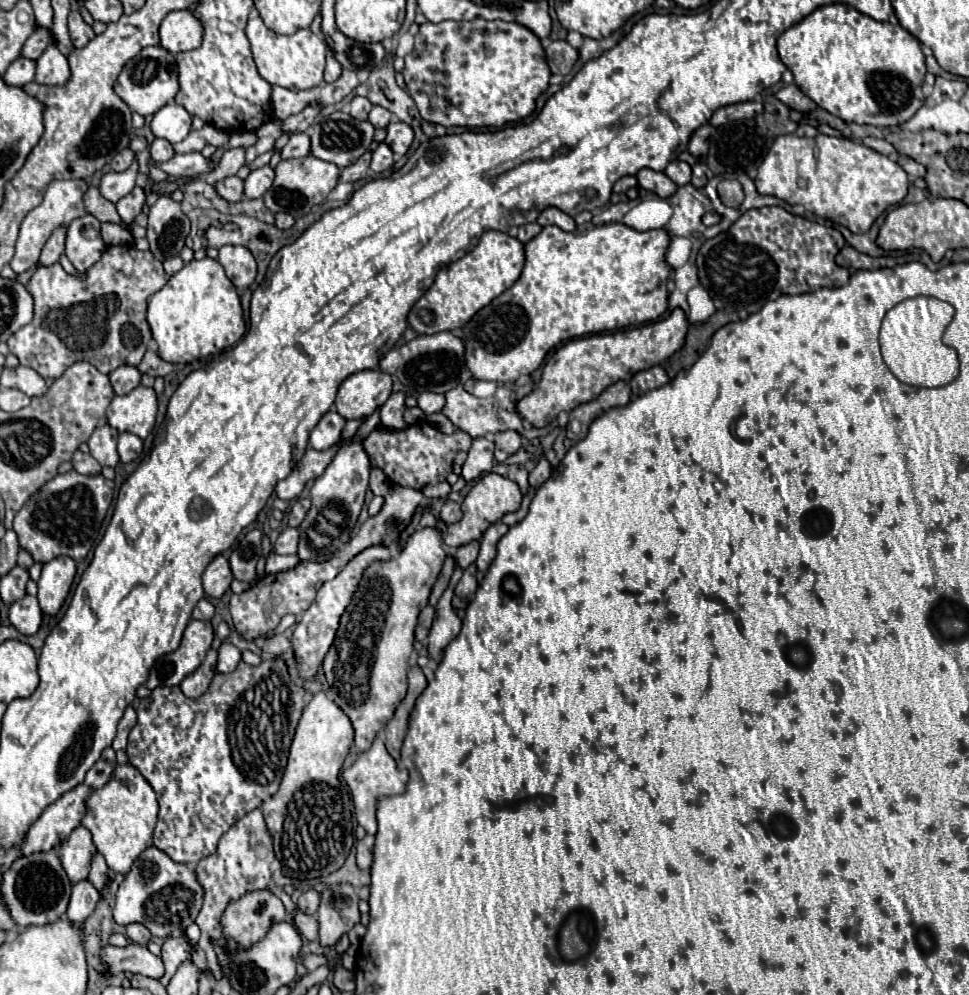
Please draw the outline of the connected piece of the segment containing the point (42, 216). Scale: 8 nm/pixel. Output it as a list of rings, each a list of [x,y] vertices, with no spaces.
[[[81,178],[79,180],[53,180],[49,184],[43,202],[37,208],[33,208],[25,216],[25,220],[21,224],[19,238],[17,238],[17,244],[15,244],[15,256],[11,260],[11,268],[13,268],[15,274],[21,274],[21,272],[29,270],[31,266],[35,266],[41,248],[51,238],[51,234],[53,234],[55,228],[61,228],[61,226],[67,228],[71,224],[71,220],[89,214],[85,210],[85,204],[83,204],[83,194],[87,192],[87,188],[89,188],[89,184],[85,180],[81,180]]]

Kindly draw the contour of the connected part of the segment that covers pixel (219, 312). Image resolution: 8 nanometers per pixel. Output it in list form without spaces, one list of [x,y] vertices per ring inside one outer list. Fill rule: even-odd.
[[[213,258],[203,260],[191,260],[183,266],[177,274],[169,278],[169,282],[151,296],[149,308],[147,308],[147,324],[153,332],[155,342],[159,344],[159,356],[165,362],[175,364],[187,364],[195,358],[205,358],[209,354],[215,354],[227,346],[233,346],[243,334],[245,334],[245,322],[243,322],[243,310],[237,296],[237,290],[233,282],[225,276],[223,266]]]

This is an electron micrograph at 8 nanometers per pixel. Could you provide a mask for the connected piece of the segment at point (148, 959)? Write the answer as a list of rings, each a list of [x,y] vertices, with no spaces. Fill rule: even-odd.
[[[127,944],[123,948],[119,946],[103,946],[101,948],[101,962],[105,964],[105,978],[113,978],[119,972],[133,972],[143,974],[149,978],[161,978],[163,976],[163,962],[155,954],[151,954],[145,946],[139,944]]]

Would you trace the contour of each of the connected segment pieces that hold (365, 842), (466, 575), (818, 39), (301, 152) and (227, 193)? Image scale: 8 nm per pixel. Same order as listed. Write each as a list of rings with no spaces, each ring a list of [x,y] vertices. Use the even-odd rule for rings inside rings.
[[[365,836],[357,842],[357,866],[371,868],[373,862],[373,836]]]
[[[469,568],[469,570],[465,570],[465,572],[463,572],[463,578],[459,580],[459,584],[457,584],[457,588],[455,588],[455,594],[457,594],[457,596],[461,596],[461,598],[469,598],[469,596],[473,596],[473,594],[475,594],[475,590],[477,590],[475,570],[473,570],[473,568]]]
[[[827,4],[805,16],[801,22],[785,30],[777,40],[777,50],[783,64],[793,72],[795,84],[823,110],[833,116],[855,122],[871,124],[879,128],[901,126],[923,106],[925,96],[921,92],[925,78],[925,56],[919,40],[899,24],[877,22],[853,6]]]
[[[297,132],[289,138],[287,146],[281,150],[283,158],[305,158],[311,152],[311,138],[305,132]]]
[[[229,176],[229,178],[221,180],[221,182],[217,182],[215,188],[217,188],[217,192],[219,192],[225,200],[229,200],[229,202],[239,202],[239,200],[243,198],[243,184],[245,184],[245,182],[243,182],[239,176]]]

